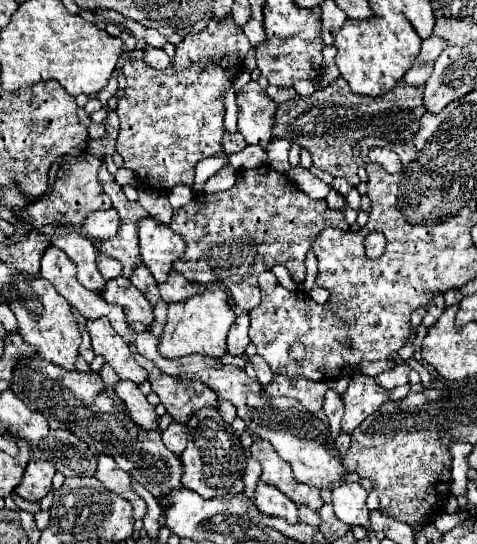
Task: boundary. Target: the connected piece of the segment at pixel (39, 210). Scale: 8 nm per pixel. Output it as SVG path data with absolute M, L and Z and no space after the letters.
M83 152L79 156L63 156L63 162L61 162L61 166L57 170L55 188L49 194L45 194L41 200L29 204L25 214L17 216L17 220L31 222L33 226L63 224L63 222L69 222L69 220L71 220L71 224L81 224L81 220L91 210L107 210L107 208L111 208L111 200L103 192L103 186L101 186L99 176L97 176L101 164L103 164L101 158L91 156L87 152Z

